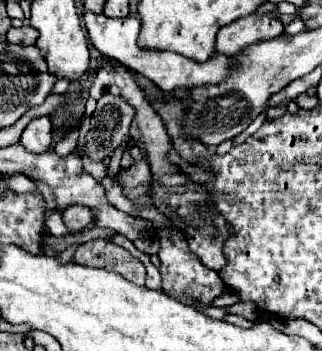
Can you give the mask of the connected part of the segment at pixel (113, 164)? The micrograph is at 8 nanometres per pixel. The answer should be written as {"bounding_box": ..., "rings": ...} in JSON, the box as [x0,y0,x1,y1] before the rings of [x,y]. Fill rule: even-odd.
{"bounding_box":[107,143,126,178],"rings":[[[123,143],[117,150],[115,150],[113,156],[110,158],[107,164],[107,175],[111,178],[114,178],[120,170],[120,162],[125,152],[126,147]]]}

